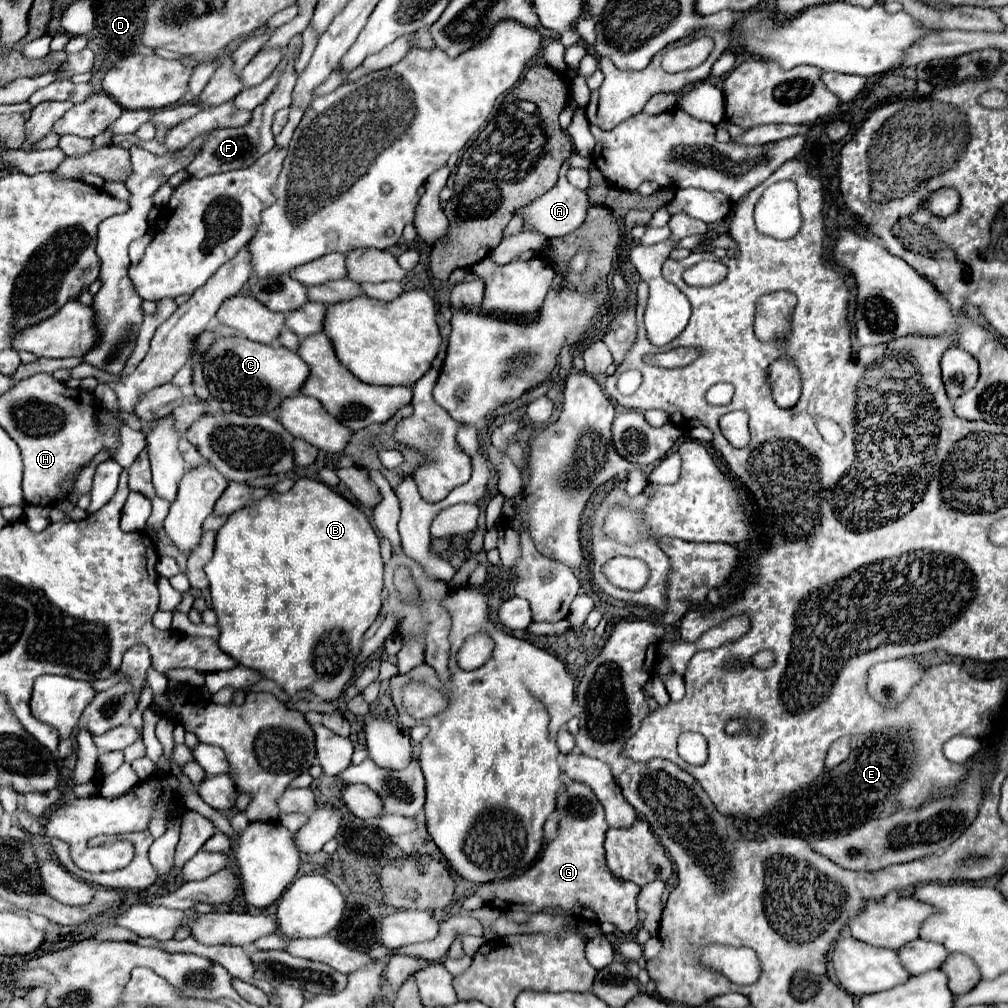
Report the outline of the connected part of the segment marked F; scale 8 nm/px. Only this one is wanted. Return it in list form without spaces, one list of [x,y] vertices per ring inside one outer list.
[[[294,36],[288,44],[290,50],[294,50],[292,54],[292,60],[288,62],[288,66],[282,70],[280,78],[278,78],[278,86],[272,90],[272,96],[268,96],[268,100],[264,104],[260,104],[260,108],[252,110],[252,120],[246,124],[246,126],[240,126],[240,128],[216,128],[212,130],[200,152],[196,154],[196,158],[188,164],[188,174],[194,176],[194,178],[204,178],[204,176],[210,176],[210,174],[218,174],[218,172],[228,172],[228,170],[240,170],[240,168],[248,168],[250,164],[254,164],[260,156],[264,156],[266,152],[270,152],[274,148],[274,134],[272,134],[272,118],[274,118],[274,112],[278,112],[280,108],[288,108],[292,104],[292,88],[296,84],[296,60],[300,56],[300,46],[302,46],[302,38],[300,36]]]

